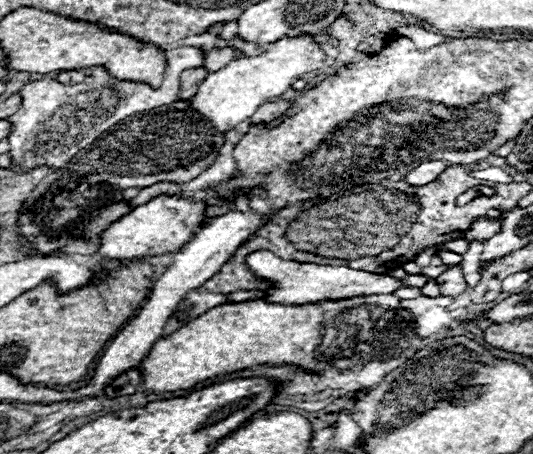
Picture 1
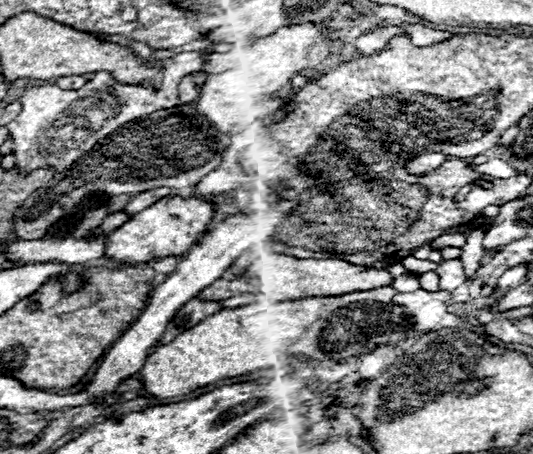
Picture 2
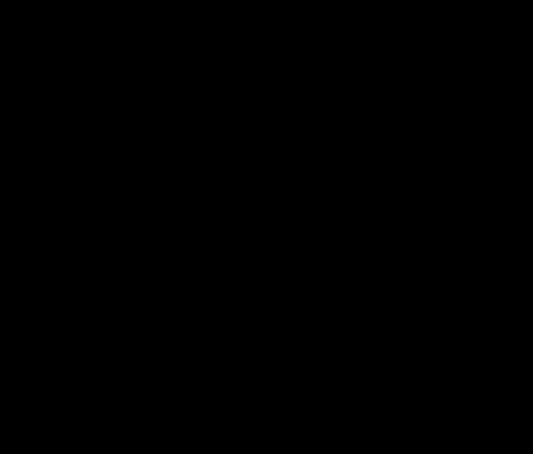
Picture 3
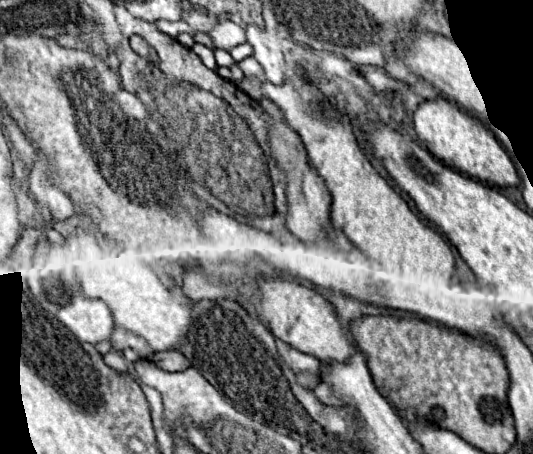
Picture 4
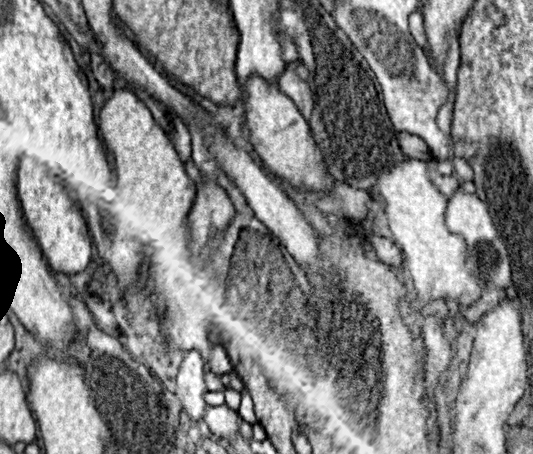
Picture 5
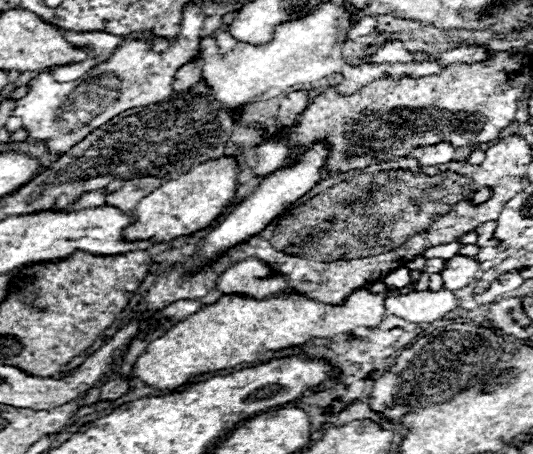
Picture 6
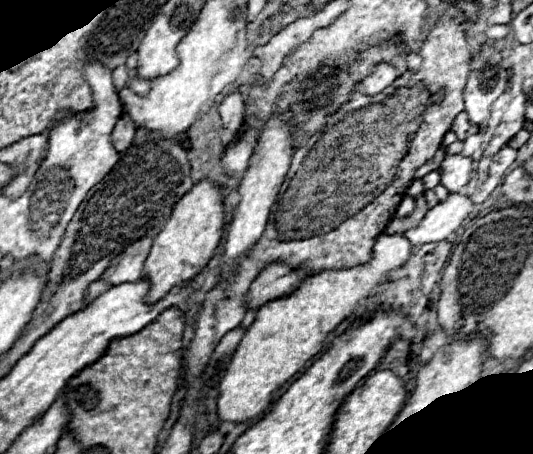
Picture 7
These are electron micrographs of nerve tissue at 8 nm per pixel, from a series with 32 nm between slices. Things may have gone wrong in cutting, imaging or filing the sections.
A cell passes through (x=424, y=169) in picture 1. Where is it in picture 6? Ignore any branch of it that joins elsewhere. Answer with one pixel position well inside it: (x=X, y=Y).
(x=440, y=153)

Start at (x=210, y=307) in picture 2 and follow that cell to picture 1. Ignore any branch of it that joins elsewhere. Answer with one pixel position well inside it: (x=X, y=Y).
(x=194, y=304)

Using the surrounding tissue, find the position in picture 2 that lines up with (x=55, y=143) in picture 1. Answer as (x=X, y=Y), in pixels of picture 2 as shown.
(x=56, y=149)

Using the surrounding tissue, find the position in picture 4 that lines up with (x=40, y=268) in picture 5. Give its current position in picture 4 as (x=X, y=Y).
(x=453, y=94)

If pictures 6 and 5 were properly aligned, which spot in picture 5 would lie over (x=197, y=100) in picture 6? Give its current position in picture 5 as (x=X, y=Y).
(x=389, y=155)

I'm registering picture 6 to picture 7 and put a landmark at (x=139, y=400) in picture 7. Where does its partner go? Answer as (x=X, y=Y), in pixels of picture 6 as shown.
(x=71, y=316)

